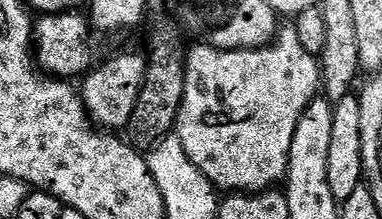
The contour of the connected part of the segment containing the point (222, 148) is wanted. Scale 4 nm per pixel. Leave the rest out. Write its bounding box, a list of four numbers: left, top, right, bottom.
[174,23,321,193]

